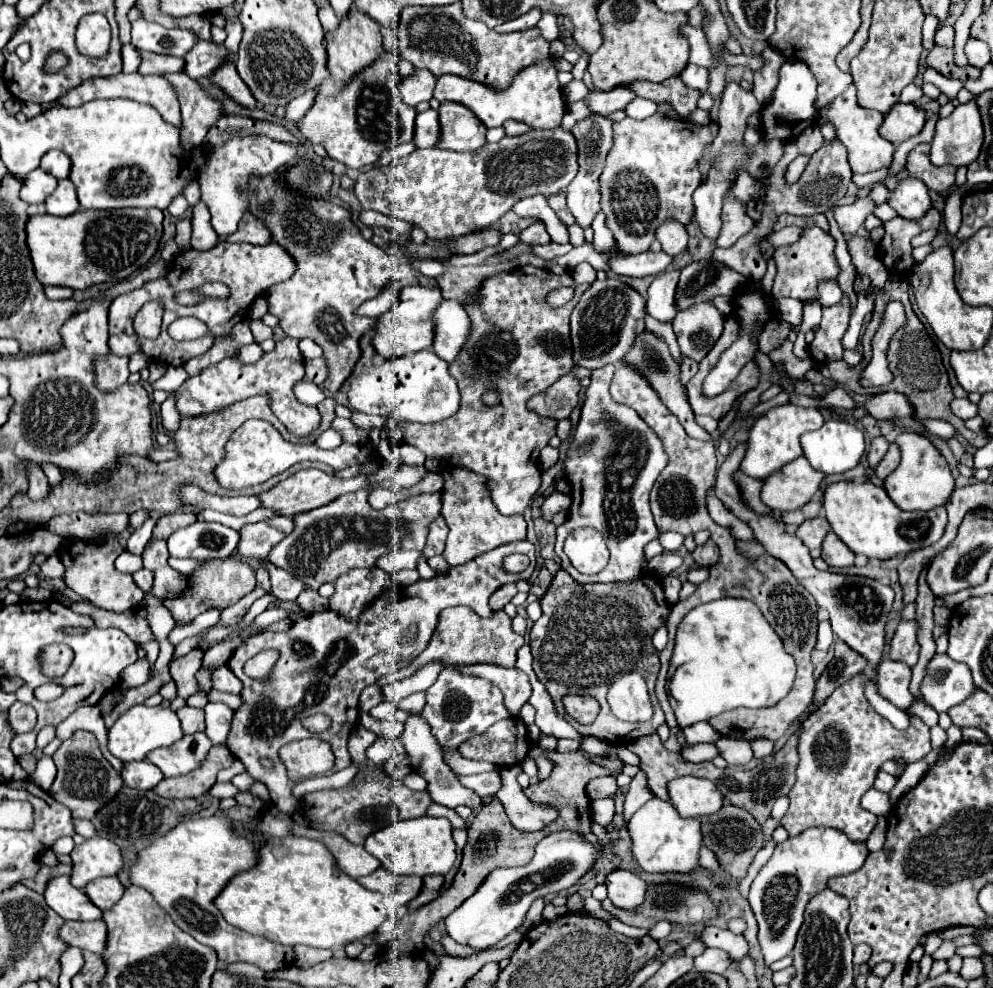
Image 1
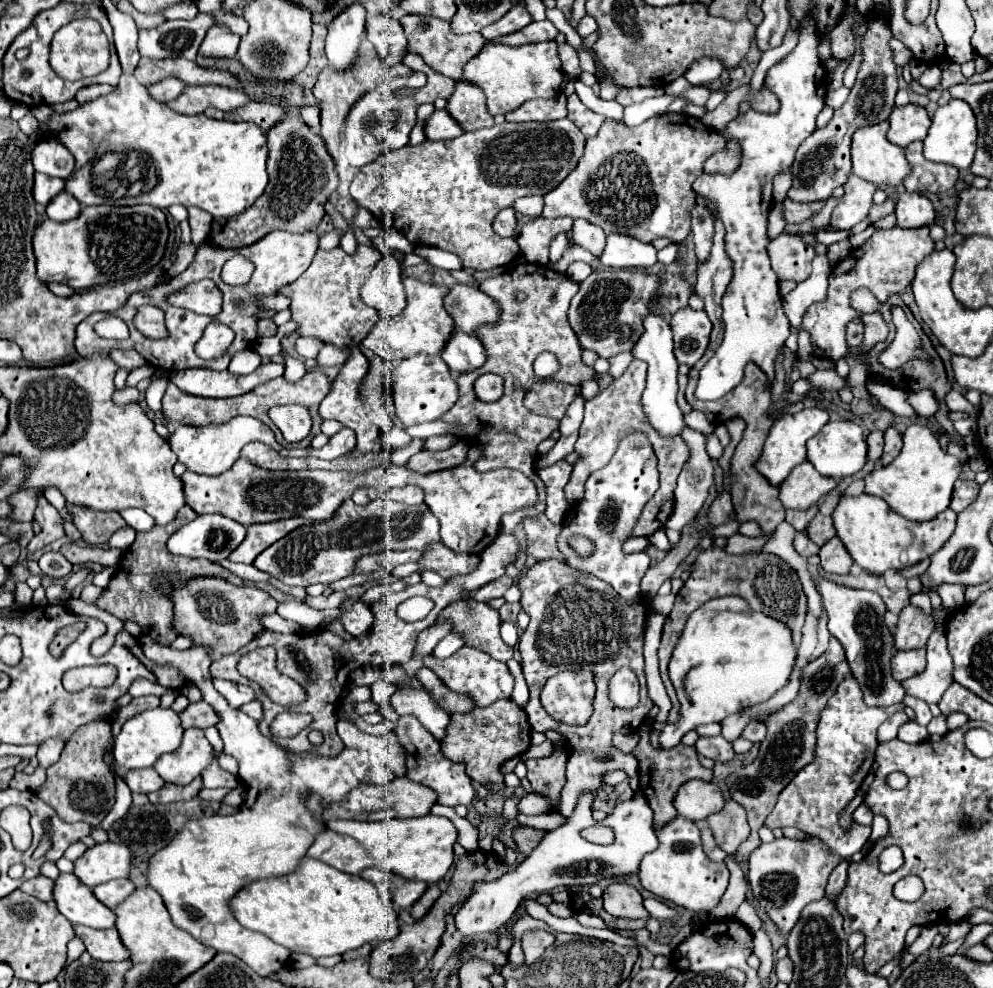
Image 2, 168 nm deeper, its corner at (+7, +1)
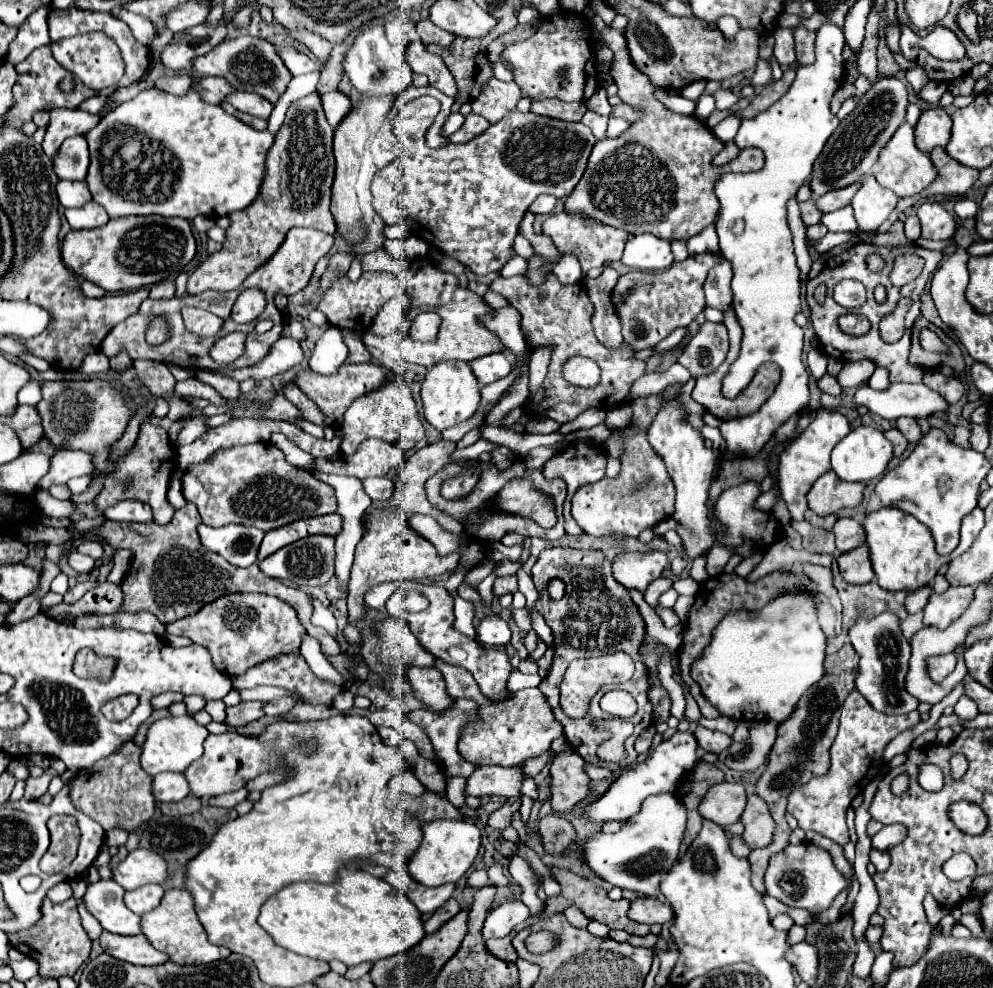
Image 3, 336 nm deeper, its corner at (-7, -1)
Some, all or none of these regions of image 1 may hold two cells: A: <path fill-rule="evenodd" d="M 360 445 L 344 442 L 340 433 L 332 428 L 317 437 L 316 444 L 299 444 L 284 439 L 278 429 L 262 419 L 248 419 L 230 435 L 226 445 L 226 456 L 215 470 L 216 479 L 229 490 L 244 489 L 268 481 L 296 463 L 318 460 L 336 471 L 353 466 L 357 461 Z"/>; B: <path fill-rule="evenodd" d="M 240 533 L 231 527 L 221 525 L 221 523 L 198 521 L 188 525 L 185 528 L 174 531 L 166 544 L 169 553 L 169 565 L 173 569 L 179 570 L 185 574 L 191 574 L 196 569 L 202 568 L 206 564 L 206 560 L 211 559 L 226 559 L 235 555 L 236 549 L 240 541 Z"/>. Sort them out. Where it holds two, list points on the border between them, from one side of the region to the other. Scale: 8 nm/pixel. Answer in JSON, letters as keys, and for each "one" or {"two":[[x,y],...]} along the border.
{"A":{"two":[[343,442],[330,449],[324,449],[315,444]]},"B":{"two":[[170,557],[192,557],[205,560]]}}

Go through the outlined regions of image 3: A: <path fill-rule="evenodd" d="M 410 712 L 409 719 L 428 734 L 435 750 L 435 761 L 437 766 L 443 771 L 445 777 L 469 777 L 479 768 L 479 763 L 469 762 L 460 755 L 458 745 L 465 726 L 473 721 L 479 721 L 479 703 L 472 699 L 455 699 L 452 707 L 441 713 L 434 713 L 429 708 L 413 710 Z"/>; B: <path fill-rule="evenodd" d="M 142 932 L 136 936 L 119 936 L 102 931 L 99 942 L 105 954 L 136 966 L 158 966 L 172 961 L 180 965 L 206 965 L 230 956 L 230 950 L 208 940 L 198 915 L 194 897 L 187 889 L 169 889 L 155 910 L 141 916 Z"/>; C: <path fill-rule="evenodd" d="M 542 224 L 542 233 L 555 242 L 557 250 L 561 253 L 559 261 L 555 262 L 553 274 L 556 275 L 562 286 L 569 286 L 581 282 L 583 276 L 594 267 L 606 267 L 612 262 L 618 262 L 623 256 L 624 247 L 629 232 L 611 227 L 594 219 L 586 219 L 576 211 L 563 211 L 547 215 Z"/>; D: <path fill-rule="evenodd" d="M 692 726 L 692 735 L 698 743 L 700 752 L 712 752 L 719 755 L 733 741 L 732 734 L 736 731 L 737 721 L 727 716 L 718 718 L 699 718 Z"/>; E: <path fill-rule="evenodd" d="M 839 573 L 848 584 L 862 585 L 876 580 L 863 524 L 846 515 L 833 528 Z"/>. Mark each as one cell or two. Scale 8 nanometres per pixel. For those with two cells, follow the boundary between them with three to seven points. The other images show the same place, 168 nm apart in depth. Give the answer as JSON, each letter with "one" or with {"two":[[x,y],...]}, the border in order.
{"A":"one","B":{"two":[[140,933],[158,950],[165,953],[170,960]]},"C":{"two":[[561,254],[569,253],[577,261],[584,275]]},"D":{"two":[[695,725],[704,725],[708,728],[727,733],[730,736]]},"E":{"two":[[865,545],[857,545],[848,551],[838,553]]}}

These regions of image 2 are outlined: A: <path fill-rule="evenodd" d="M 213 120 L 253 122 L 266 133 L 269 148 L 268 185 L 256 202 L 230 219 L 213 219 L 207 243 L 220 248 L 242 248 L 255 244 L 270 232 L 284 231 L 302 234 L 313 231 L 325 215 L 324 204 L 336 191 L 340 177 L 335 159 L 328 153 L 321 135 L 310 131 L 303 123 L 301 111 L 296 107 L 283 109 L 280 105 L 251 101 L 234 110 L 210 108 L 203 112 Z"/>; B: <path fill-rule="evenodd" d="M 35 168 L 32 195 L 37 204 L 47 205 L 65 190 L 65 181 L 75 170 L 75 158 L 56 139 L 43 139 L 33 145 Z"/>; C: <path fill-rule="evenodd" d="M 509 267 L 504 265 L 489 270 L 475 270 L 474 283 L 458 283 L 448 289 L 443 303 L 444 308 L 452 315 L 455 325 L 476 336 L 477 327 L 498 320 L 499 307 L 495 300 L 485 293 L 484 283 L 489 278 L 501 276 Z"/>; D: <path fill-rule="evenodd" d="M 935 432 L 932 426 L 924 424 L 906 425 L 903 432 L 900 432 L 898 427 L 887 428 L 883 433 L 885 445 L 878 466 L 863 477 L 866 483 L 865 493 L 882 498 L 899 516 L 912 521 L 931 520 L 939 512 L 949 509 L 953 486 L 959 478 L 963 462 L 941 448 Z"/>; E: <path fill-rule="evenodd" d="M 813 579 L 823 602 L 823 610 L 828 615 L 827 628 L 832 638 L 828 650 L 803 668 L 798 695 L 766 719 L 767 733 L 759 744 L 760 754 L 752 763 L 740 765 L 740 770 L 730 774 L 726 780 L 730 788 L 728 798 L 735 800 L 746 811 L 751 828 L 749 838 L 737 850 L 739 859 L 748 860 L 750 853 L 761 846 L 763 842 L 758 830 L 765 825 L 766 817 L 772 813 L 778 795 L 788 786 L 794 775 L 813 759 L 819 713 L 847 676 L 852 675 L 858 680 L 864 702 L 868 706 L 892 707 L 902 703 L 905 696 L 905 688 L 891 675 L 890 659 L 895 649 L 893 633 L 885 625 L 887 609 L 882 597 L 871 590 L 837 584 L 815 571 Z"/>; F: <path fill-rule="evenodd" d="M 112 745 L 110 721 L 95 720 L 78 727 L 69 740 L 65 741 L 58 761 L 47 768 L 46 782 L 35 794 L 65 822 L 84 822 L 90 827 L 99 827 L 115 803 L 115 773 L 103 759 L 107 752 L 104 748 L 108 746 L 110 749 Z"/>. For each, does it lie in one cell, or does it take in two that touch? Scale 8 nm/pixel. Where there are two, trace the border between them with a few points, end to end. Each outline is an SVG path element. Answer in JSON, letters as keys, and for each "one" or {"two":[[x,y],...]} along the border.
{"A":{"two":[[284,110],[284,116],[266,133]]},"B":{"two":[[35,172],[58,177],[64,181]]},"C":"one","D":{"two":[[902,432],[902,445],[897,456],[886,465],[878,466]]},"E":{"two":[[832,637],[843,648],[845,660],[851,674]]},"F":"one"}

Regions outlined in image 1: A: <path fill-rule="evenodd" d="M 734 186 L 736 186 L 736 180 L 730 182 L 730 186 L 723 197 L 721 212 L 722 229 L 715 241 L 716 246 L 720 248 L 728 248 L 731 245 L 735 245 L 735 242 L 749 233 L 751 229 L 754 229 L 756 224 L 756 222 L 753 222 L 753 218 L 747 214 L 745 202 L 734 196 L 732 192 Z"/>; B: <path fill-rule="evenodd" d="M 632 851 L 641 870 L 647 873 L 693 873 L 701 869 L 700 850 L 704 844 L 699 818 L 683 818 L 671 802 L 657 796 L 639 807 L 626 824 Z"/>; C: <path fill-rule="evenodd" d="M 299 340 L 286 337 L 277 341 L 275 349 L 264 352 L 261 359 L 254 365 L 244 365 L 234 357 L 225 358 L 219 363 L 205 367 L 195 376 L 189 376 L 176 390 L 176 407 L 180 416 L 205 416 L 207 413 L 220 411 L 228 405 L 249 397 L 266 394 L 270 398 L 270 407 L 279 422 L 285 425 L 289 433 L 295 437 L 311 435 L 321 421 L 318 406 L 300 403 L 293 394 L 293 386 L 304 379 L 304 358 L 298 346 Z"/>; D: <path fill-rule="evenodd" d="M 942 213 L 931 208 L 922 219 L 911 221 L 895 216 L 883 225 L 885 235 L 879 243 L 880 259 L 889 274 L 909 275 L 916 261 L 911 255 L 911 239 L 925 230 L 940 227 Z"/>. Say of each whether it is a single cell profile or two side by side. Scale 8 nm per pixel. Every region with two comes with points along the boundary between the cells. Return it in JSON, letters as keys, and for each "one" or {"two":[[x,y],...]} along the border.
{"A":"one","B":"one","C":"one","D":"one"}

